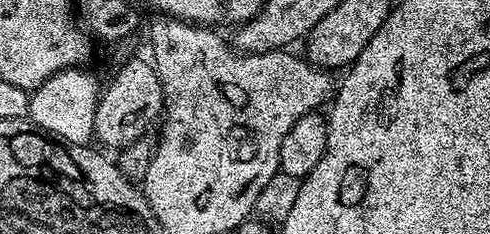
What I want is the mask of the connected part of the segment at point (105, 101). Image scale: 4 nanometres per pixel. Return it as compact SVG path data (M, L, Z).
M131 59L126 66L118 68L117 75L109 82L109 87L100 91L93 121L93 138L101 141L102 147L110 146L114 152L124 150L132 142L142 141L146 137L145 129L162 117L164 100L165 93L161 91L161 81L152 61Z

